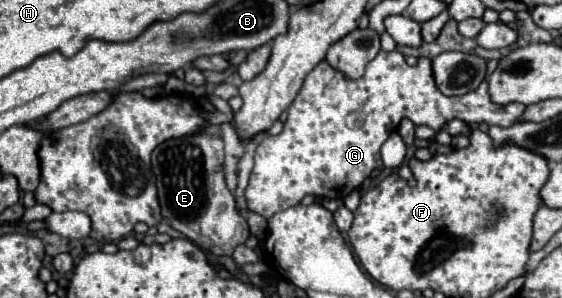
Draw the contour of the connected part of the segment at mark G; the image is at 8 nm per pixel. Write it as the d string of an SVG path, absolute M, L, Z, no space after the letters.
M380 51L360 79L350 79L326 61L320 61L308 73L290 105L282 133L266 137L256 147L256 163L246 189L248 209L268 219L280 209L298 205L306 195L322 199L348 197L374 169L382 167L380 147L398 129L402 119L434 131L456 117L464 123L508 127L520 121L524 109L520 103L508 103L504 107L492 103L486 81L462 97L442 95L432 77L432 61L426 57L420 57L416 65L408 65L402 53Z

